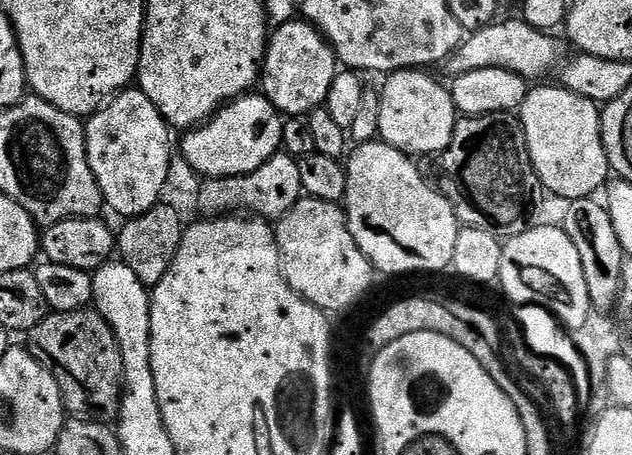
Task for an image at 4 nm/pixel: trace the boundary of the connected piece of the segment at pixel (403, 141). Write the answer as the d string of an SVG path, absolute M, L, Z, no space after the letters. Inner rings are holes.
M421 69L395 71L388 76L385 87L380 88L379 139L380 142L399 149L404 155L440 156L447 150L457 128L459 112L453 104L453 93Z

